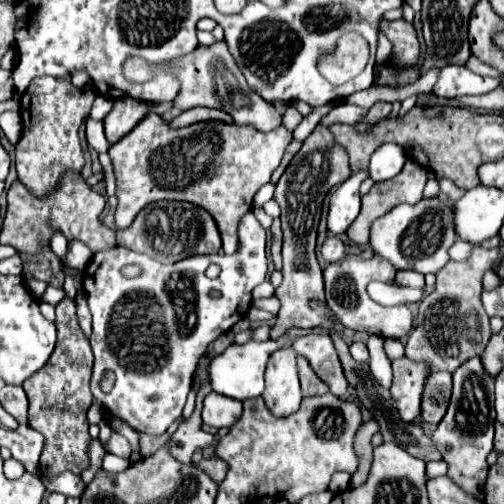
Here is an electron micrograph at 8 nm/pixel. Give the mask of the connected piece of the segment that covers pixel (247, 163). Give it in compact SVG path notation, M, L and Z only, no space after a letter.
M147 114L125 138L109 148L117 180L117 228L127 228L137 212L157 200L183 200L201 206L217 222L223 252L237 250L237 224L253 206L255 192L271 180L293 133L283 125L263 134L251 126L199 122L173 130L157 114Z

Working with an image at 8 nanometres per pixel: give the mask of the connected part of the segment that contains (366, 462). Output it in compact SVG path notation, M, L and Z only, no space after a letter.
M371 417L367 422L363 422L361 428L357 430L357 436L355 436L355 444L353 446L355 446L355 452L357 452L357 458L359 458L359 466L357 466L357 472L351 478L353 488L359 486L361 482L365 482L365 478L369 474L369 468L371 468L371 462L373 462L371 439L378 431L379 425L374 417Z

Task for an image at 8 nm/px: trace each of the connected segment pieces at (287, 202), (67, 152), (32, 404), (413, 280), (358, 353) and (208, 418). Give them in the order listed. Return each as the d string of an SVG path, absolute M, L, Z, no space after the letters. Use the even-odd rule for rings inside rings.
M317 126L311 136L303 142L297 156L293 156L289 168L283 172L281 180L275 188L275 200L281 206L281 222L283 222L283 284L275 290L275 296L281 302L281 310L277 314L277 322L273 324L271 338L279 338L291 328L315 328L325 318L331 316L325 308L323 296L323 274L315 258L315 238L317 226L321 218L321 204L327 192L347 180L351 176L349 156L341 144L333 140L333 134L325 126ZM317 298L321 302L319 310L309 306L309 300Z
M43 76L31 82L29 90L21 98L21 116L25 118L23 136L15 146L17 174L19 180L35 194L47 196L67 170L81 170L85 160L79 144L79 126L83 118L89 116L91 104L95 100L93 90L79 90L69 80Z
M67 296L57 304L57 346L45 368L41 368L41 372L35 372L23 384L23 390L29 398L29 426L45 436L39 466L41 470L54 474L70 470L80 475L89 466L87 446L91 438L85 414L93 402L93 394L89 390L93 352L89 338L79 328L75 312L77 304Z
M397 272L395 274L395 280L393 280L397 286L413 286L413 288L423 288L425 282L423 282L423 274L417 274L417 272Z
M353 342L351 344L351 356L357 362L369 362L369 352L367 352L367 346L363 342Z
M209 392L203 400L203 422L213 428L233 426L243 412L243 404L233 398L225 398L217 392Z

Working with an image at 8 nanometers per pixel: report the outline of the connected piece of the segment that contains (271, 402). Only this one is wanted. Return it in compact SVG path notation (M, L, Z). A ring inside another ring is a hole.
M293 348L273 352L265 370L265 392L261 396L275 416L297 412L301 404L301 388L297 376L297 354Z

